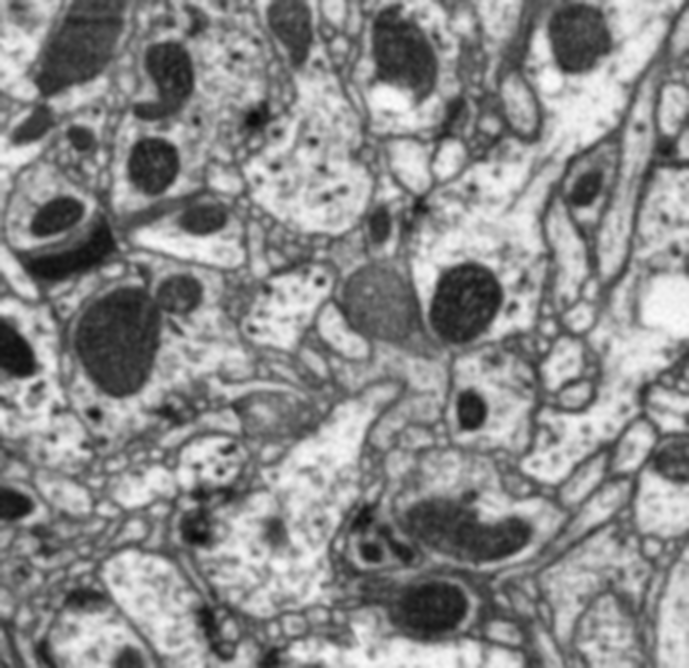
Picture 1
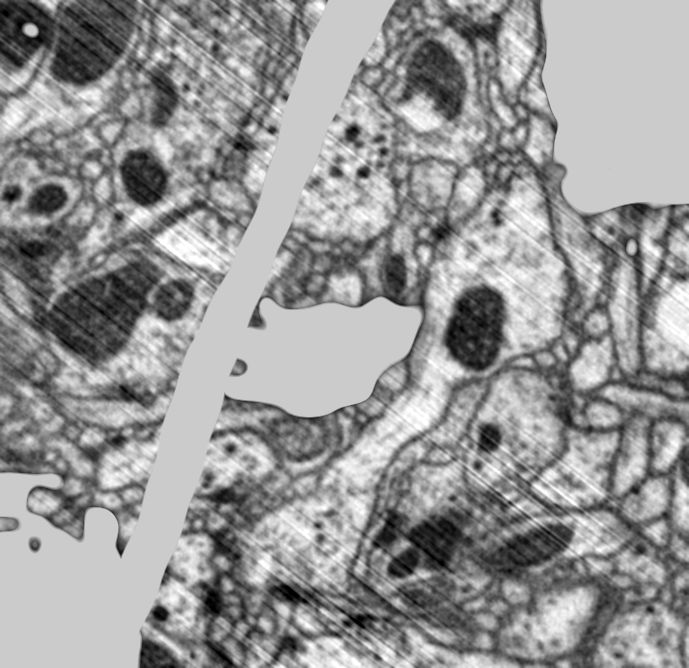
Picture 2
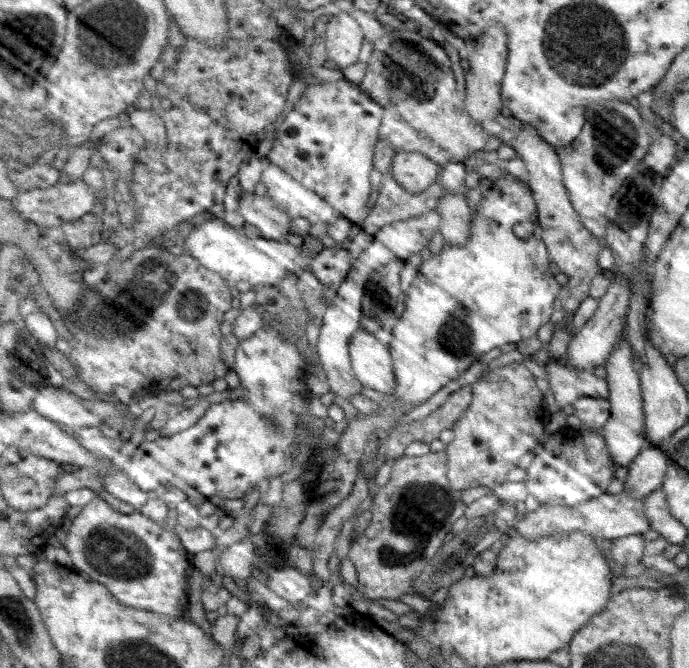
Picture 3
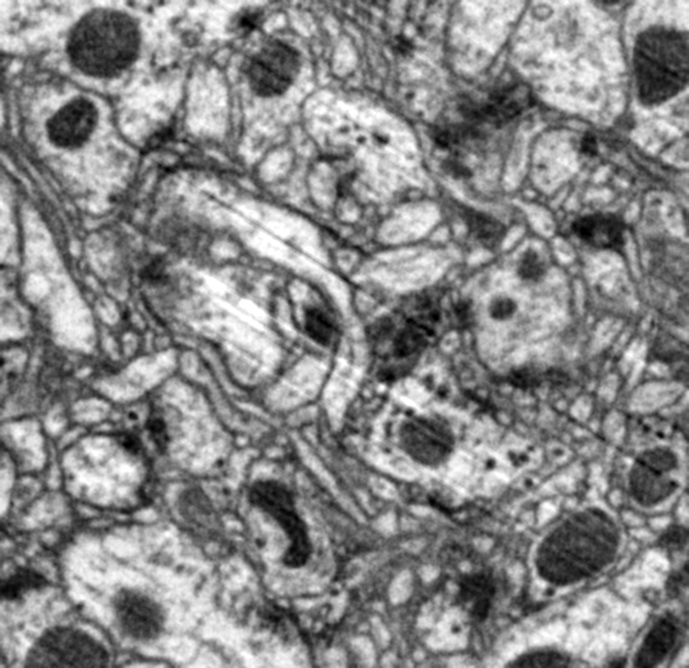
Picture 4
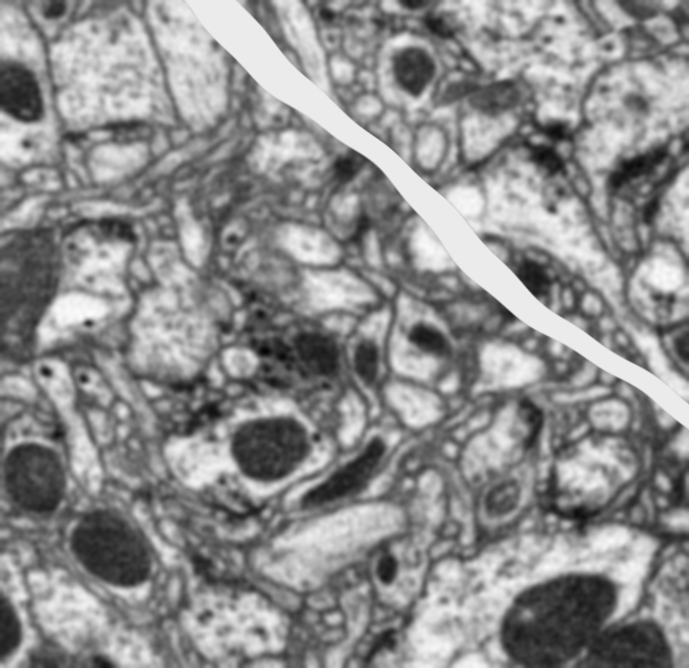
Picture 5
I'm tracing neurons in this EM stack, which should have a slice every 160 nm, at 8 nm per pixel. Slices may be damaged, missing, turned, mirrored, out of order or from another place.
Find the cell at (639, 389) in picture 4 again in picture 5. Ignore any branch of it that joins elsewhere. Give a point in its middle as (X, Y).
(10, 387)

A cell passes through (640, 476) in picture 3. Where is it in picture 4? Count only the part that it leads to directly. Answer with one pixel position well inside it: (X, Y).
(25, 437)

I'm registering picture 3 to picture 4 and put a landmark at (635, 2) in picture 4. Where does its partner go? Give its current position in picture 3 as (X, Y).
(53, 2)

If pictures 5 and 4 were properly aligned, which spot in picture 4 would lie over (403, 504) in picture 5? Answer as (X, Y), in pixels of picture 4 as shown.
(286, 494)

